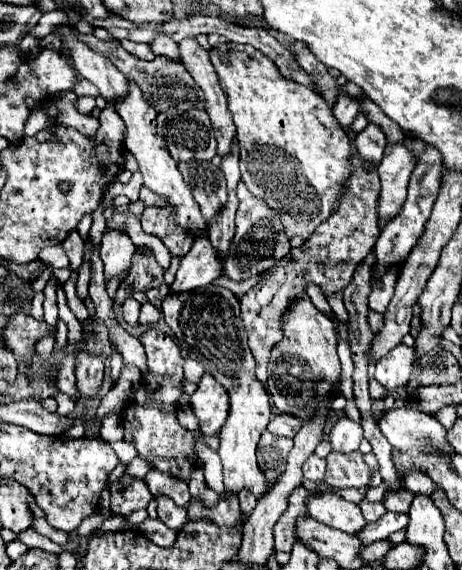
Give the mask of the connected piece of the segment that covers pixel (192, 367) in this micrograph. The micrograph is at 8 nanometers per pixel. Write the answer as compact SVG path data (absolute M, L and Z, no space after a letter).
M187 359L185 361L185 379L193 381L193 383L199 383L199 379L205 375L205 369L201 367L201 363L193 361L193 359Z

